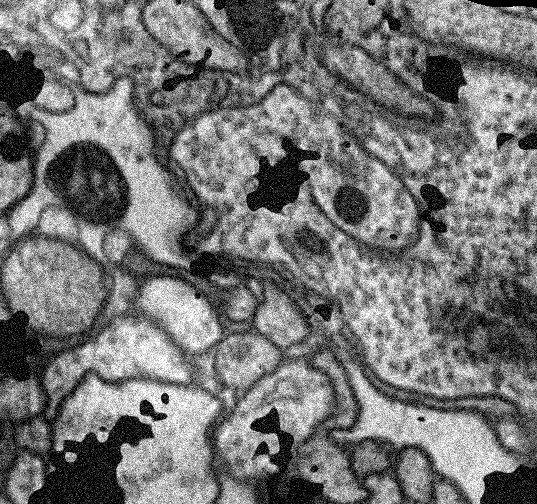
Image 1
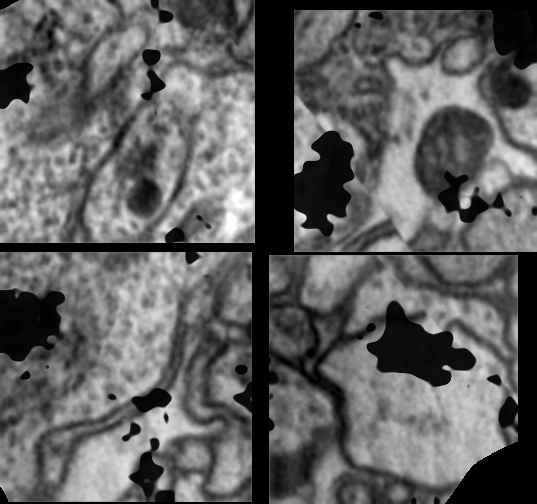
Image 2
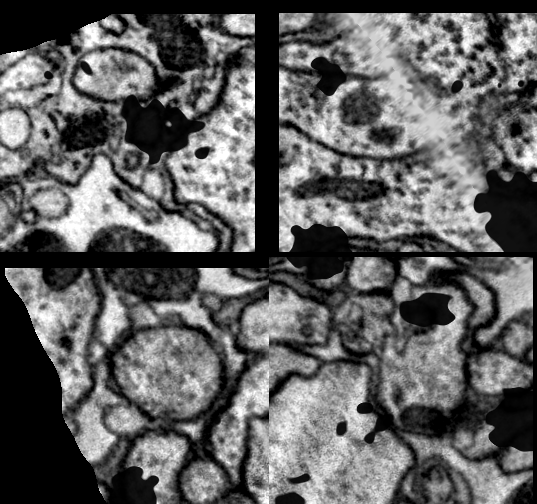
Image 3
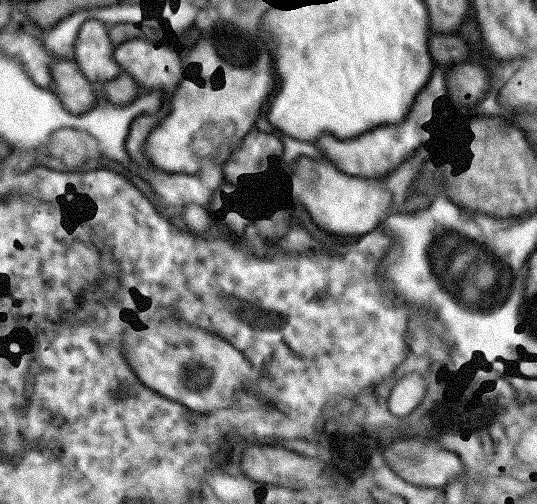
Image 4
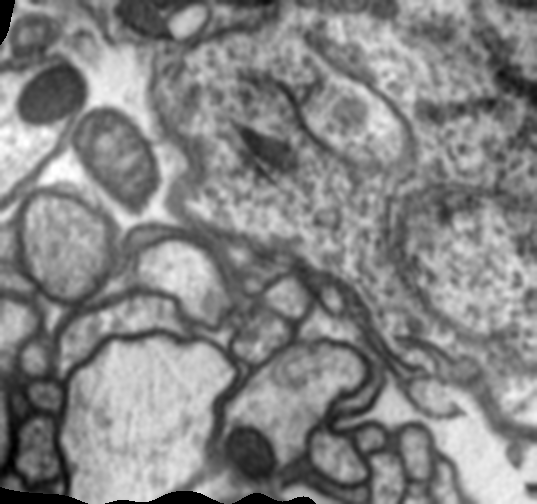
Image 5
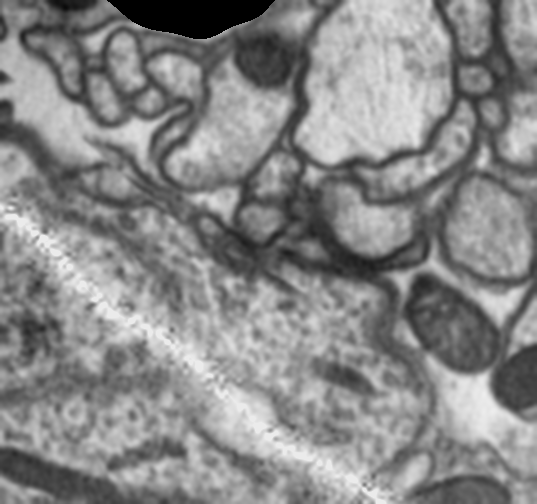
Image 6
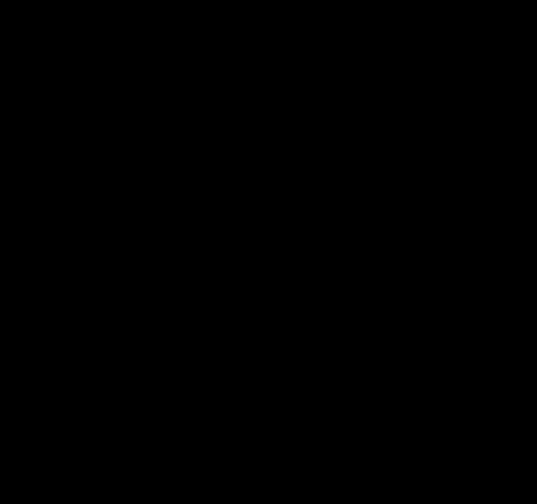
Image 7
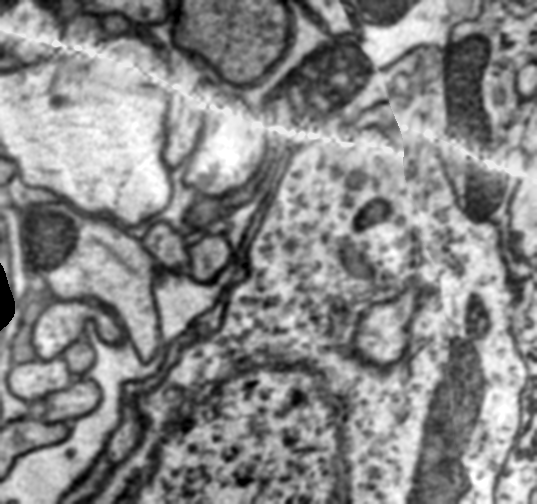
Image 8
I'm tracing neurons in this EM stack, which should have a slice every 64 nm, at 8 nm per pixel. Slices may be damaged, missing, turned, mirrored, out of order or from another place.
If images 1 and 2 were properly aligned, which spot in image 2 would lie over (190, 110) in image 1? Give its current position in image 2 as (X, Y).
(333, 106)

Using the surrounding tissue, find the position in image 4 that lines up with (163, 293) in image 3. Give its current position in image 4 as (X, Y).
(466, 246)

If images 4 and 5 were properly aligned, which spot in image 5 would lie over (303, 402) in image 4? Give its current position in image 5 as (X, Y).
(290, 39)

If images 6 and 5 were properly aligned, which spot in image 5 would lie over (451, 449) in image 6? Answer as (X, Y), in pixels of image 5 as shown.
(163, 66)

